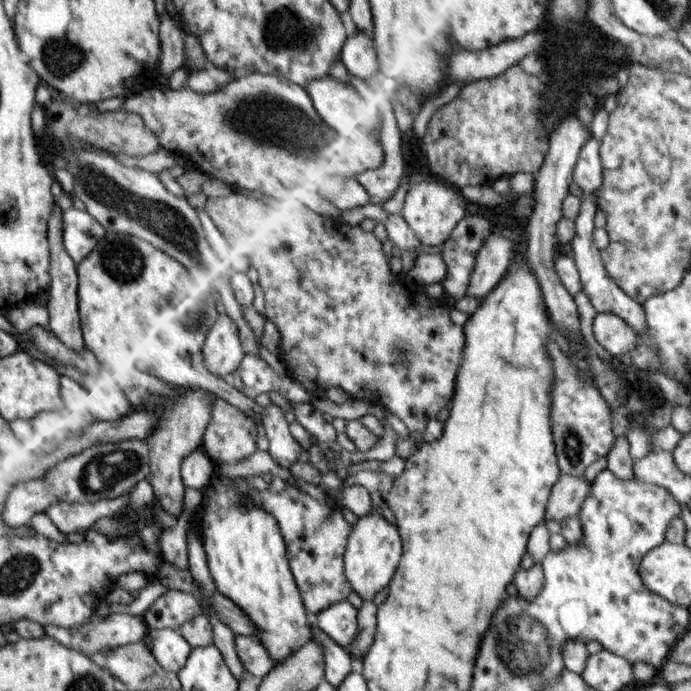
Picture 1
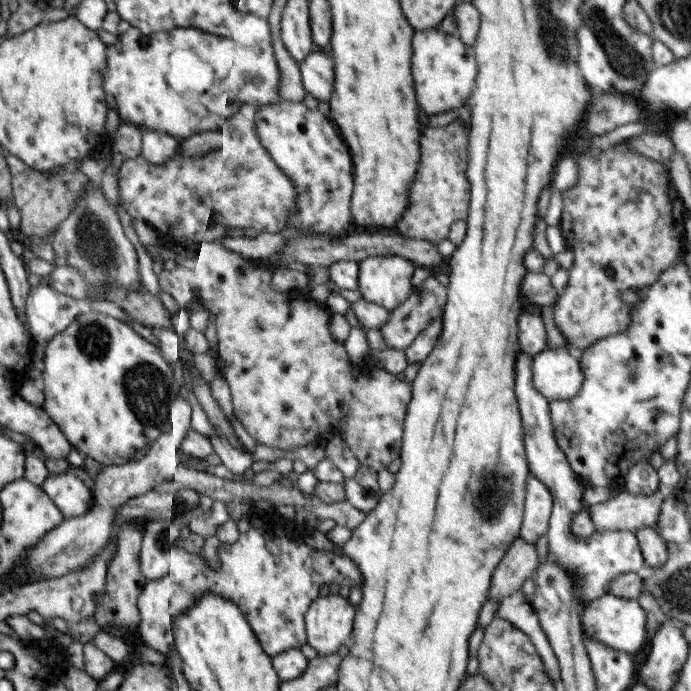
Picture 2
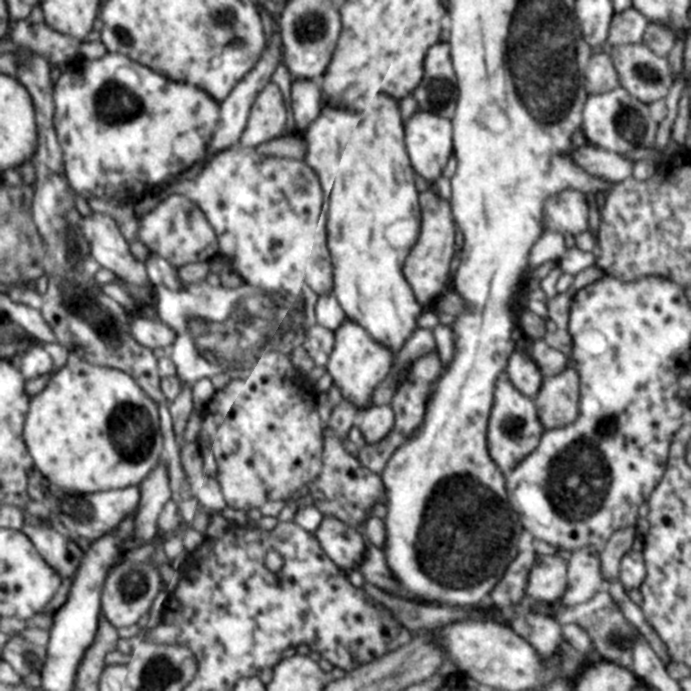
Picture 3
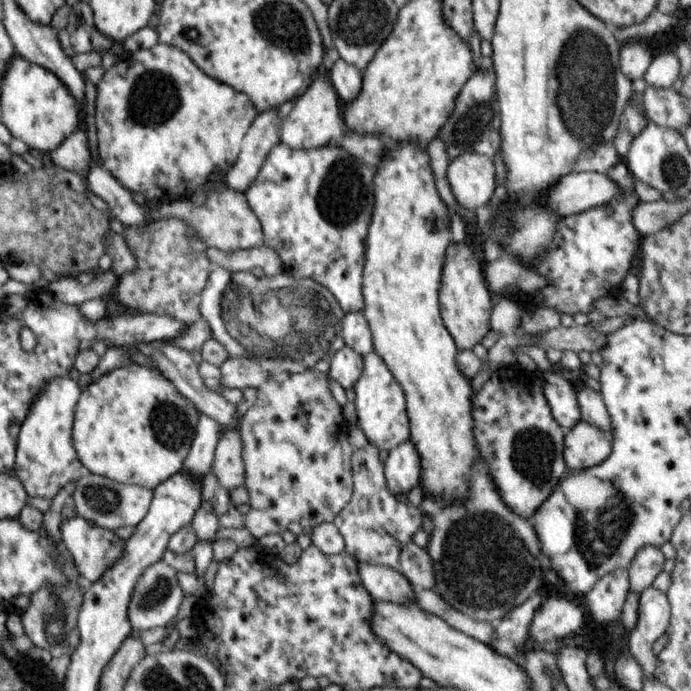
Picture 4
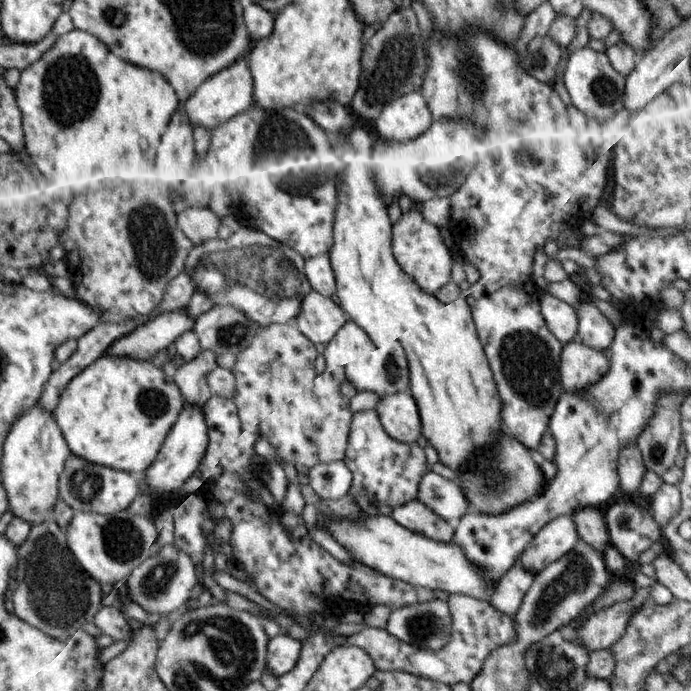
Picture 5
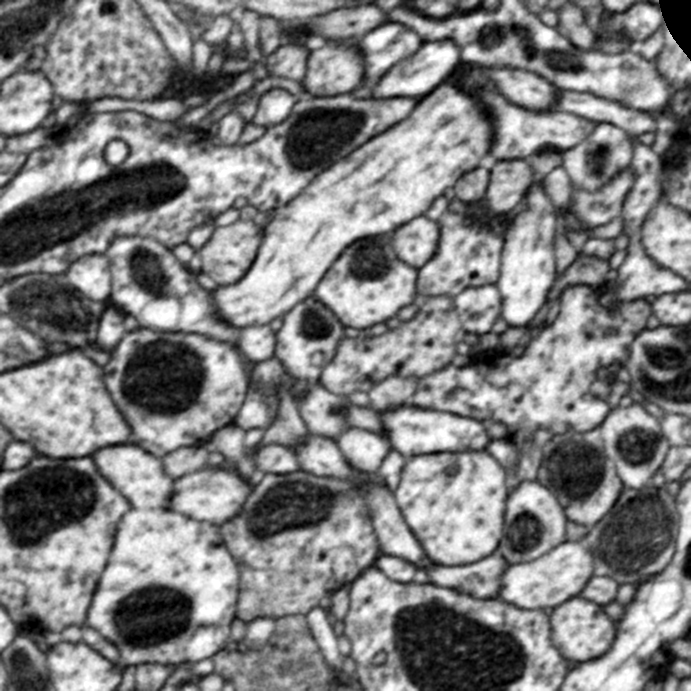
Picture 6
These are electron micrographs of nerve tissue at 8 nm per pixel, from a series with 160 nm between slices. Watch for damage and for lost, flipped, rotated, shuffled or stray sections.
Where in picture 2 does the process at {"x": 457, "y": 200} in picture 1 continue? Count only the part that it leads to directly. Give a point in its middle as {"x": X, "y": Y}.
{"x": 387, "y": 282}

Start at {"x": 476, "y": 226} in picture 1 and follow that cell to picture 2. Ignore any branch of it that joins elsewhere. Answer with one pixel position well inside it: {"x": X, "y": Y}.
{"x": 413, "y": 317}

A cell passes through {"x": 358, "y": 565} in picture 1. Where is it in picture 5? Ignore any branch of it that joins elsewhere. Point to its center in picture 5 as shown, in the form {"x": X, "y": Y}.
{"x": 347, "y": 669}

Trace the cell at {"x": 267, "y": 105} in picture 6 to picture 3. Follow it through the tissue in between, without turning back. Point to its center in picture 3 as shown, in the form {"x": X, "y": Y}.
{"x": 526, "y": 377}

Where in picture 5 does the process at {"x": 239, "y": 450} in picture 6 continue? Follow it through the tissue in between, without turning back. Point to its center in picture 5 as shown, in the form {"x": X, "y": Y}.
{"x": 201, "y": 225}

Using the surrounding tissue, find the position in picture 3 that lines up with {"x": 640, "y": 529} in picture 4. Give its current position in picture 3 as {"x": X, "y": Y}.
{"x": 622, "y": 495}

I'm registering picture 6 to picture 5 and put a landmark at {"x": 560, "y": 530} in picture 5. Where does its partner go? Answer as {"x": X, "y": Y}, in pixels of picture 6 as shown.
{"x": 478, "y": 69}

